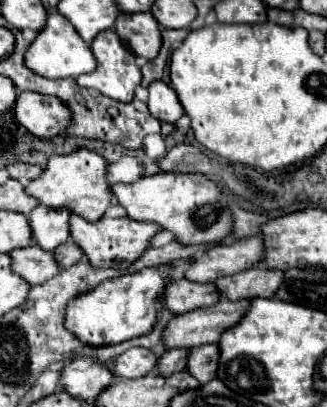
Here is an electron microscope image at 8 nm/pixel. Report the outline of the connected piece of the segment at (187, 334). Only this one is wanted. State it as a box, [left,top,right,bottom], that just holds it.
[162,299,250,349]

